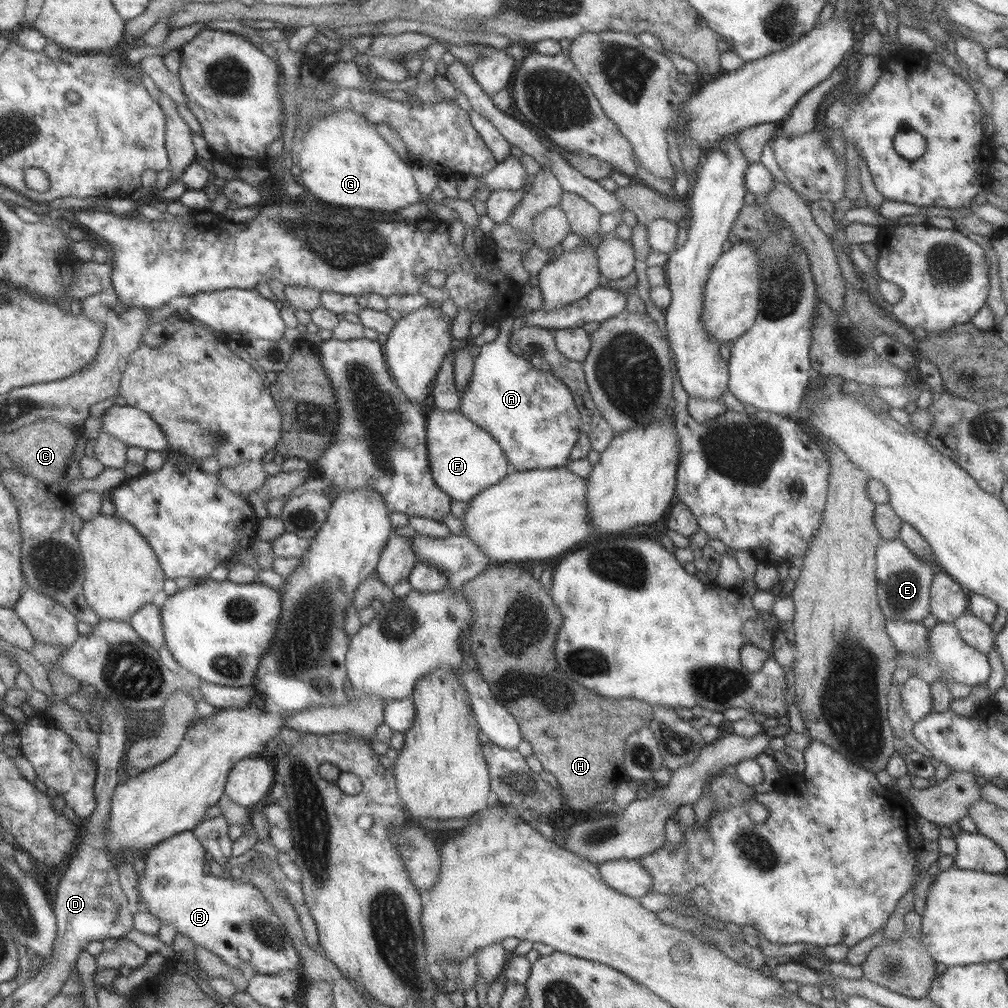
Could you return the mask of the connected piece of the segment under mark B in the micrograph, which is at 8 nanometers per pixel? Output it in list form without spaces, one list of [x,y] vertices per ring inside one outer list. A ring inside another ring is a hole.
[[[191,831],[172,834],[148,849],[144,852],[145,870],[138,876],[135,888],[142,910],[154,914],[160,924],[171,924],[177,934],[190,938],[194,947],[206,948],[233,970],[252,968],[256,974],[272,975],[279,970],[299,968],[300,958],[292,940],[262,892],[243,878],[223,878],[211,873],[203,875],[206,851]]]

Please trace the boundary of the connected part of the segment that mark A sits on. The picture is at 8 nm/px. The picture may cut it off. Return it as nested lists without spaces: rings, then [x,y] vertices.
[[[512,317],[499,321],[496,323],[498,328],[496,338],[491,342],[484,343],[483,349],[474,358],[474,369],[469,386],[460,394],[459,412],[495,439],[506,456],[509,473],[563,467],[574,442],[578,439],[581,423],[571,393],[553,373],[537,371],[537,369],[533,369],[530,361],[525,361],[522,356],[519,357],[509,351],[507,347],[509,332],[511,329],[521,326],[522,322]]]

